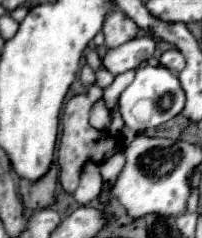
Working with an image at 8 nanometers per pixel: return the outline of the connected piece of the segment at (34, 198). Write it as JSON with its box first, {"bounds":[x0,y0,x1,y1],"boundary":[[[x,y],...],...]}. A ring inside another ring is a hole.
{"bounds":[19,163,57,209],"boundary":[[[53,163],[43,175],[43,179],[37,179],[31,183],[29,179],[21,179],[19,183],[19,193],[23,199],[23,205],[29,209],[43,209],[53,203],[55,197],[55,185],[57,185],[57,163]]]}

